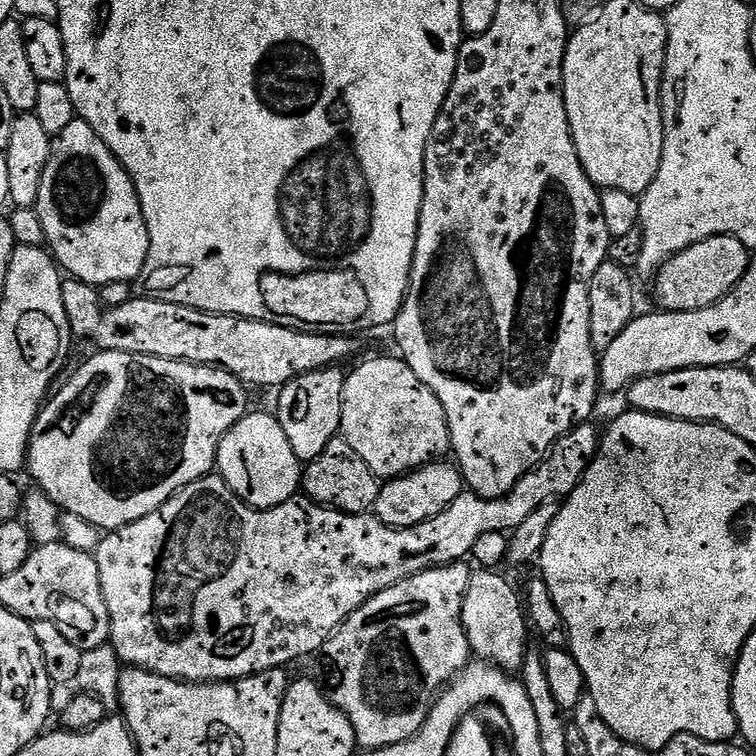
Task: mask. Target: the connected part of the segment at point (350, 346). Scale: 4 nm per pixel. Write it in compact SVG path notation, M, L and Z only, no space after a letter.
M71 278L65 279L62 286L62 306L66 309L66 322L70 322L73 337L77 341L93 340L101 352L142 354L225 368L253 389L279 390L302 374L343 365L343 360L350 359L356 352L356 344L352 341L355 339L348 334L326 336L322 332L287 328L265 320L220 316L216 312L171 304L166 298L133 298L122 306L102 310L97 285Z

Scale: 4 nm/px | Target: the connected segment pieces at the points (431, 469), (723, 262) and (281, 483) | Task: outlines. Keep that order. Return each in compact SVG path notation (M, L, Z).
M444 462L425 464L422 468L389 479L378 494L374 509L376 517L391 528L409 528L442 514L442 510L446 510L446 506L450 506L450 502L454 502L454 498L465 491L466 485L459 467L440 463Z
M711 236L674 254L657 273L659 307L666 312L689 312L714 306L746 274L750 259L749 245L733 236Z
M249 411L237 424L222 438L216 455L216 468L221 480L225 480L230 490L235 492L245 504L251 508L273 508L282 506L302 488L302 462L294 454L290 446L290 438L286 438L286 430L282 430L279 420L271 411Z

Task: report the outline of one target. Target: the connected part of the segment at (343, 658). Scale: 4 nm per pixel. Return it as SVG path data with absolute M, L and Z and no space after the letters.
M457 562L455 564L444 564L441 568L428 568L425 572L414 574L410 578L406 578L386 590L382 590L377 596L367 600L366 603L324 643L322 656L328 659L328 684L326 683L328 698L332 701L335 708L340 708L346 714L346 718L350 718L350 726L354 726L356 743L361 749L389 748L398 742L406 742L410 738L414 738L414 734L418 734L422 730L429 710L435 706L436 697L468 667L470 657L473 655L473 650L468 644L466 630L460 621L462 606L464 605L464 595L468 589L470 578L472 577L472 572L466 565L467 563Z

